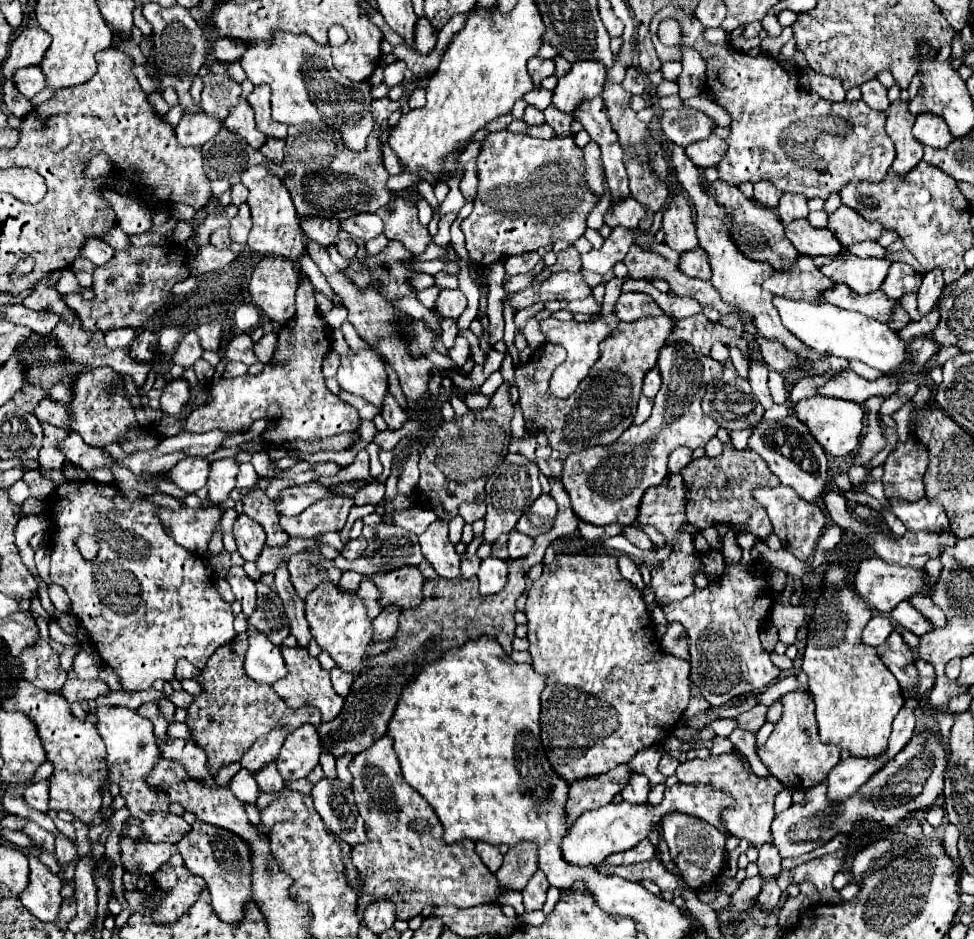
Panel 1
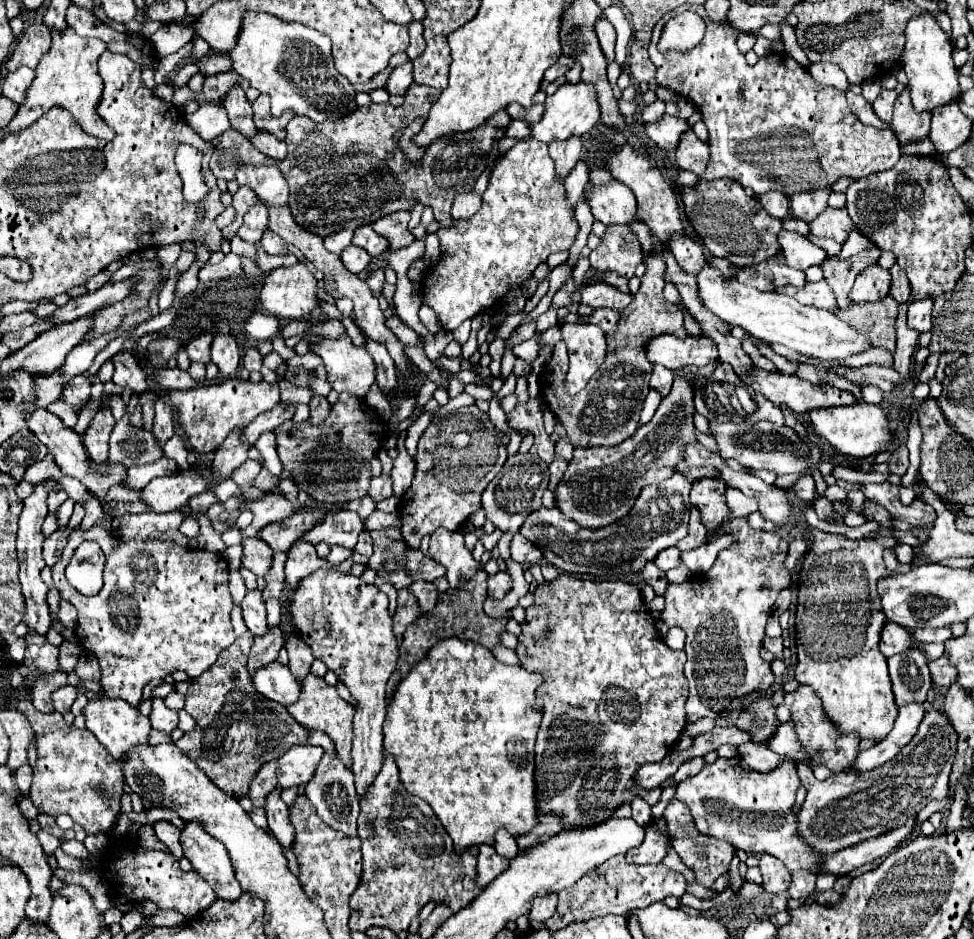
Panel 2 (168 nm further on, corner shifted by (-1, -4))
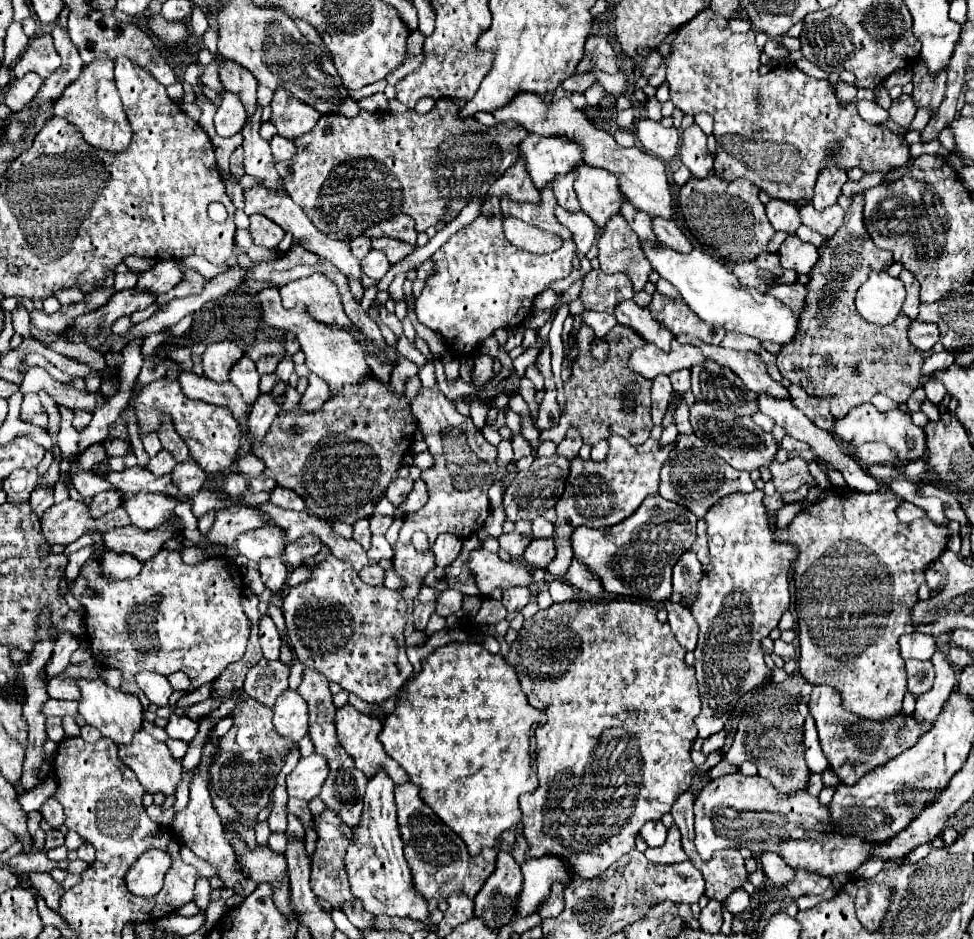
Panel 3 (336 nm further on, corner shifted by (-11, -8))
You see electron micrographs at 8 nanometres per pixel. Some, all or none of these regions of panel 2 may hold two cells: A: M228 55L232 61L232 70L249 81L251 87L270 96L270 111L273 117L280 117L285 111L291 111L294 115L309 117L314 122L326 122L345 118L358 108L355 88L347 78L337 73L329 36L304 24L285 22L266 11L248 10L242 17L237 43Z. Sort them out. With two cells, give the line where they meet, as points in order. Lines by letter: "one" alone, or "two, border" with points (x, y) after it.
A: one

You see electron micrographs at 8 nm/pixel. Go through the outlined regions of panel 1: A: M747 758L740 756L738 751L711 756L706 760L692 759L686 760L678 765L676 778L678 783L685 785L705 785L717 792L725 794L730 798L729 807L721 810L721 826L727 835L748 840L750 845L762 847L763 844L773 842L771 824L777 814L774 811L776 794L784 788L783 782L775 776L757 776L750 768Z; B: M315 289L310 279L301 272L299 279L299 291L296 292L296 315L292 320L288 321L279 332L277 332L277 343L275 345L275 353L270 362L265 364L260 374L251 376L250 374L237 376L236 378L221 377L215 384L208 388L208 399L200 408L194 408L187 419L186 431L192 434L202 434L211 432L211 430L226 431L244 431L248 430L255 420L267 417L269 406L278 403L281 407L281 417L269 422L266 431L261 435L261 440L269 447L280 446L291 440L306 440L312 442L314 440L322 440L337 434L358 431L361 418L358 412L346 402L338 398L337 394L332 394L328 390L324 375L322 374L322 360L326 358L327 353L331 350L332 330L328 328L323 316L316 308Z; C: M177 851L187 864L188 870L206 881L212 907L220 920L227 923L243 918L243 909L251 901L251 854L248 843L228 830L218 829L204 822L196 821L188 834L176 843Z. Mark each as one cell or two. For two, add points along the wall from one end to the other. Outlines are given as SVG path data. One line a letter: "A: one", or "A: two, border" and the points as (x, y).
A: one
B: one
C: one

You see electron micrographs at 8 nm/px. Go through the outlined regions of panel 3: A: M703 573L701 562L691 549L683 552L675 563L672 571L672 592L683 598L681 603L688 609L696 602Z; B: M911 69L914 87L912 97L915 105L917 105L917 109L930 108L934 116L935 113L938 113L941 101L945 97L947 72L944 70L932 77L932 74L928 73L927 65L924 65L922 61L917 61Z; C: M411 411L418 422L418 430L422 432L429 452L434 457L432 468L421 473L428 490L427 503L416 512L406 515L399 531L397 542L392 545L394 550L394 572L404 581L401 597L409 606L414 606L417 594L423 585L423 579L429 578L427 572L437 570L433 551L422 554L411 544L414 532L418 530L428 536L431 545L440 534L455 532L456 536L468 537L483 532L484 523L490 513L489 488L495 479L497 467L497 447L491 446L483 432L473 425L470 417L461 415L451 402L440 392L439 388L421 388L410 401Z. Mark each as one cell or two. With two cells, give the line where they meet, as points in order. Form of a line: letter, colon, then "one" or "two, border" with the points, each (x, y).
A: one
B: one
C: one

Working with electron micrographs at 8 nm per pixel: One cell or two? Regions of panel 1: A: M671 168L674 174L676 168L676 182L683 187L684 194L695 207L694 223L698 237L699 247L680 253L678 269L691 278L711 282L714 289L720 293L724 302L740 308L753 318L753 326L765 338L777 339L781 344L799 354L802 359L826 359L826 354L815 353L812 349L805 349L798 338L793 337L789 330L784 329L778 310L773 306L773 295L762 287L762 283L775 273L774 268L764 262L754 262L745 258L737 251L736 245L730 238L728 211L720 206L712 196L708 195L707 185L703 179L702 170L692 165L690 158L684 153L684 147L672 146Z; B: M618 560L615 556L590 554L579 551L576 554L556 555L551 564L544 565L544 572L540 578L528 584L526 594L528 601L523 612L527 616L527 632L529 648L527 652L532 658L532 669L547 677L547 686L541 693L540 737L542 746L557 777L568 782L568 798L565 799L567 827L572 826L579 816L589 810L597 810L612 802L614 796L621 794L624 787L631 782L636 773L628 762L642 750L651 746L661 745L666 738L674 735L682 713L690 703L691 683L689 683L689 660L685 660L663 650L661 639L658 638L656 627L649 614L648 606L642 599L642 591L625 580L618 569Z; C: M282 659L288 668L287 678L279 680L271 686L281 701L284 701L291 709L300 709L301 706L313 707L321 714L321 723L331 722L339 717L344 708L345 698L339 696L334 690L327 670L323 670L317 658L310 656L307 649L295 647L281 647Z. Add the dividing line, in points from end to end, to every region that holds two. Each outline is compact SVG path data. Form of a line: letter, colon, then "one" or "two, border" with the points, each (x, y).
A: two, border (698, 247), (708, 257), (710, 267), (709, 281)
B: two, border (627, 763), (620, 763), (597, 776), (574, 780), (570, 785)
C: one

